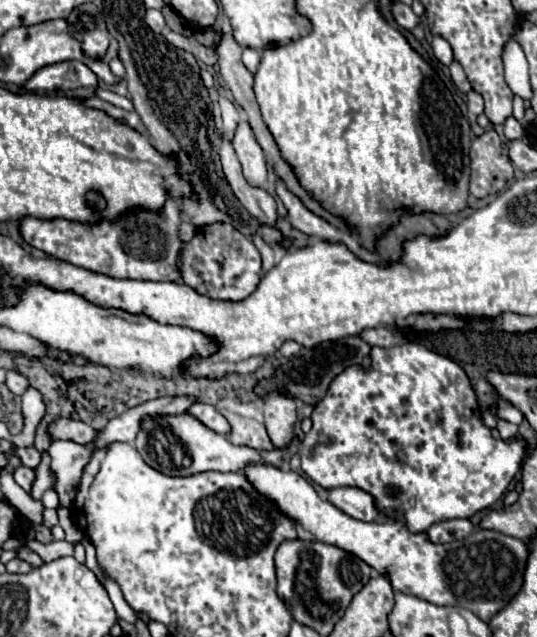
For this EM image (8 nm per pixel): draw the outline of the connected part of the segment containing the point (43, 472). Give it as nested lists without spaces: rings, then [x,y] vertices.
[[[42,454],[42,464],[36,468],[36,482],[34,482],[34,488],[32,488],[32,498],[42,498],[42,494],[50,488],[50,472],[48,472],[48,464],[50,464],[50,458],[48,454]]]

